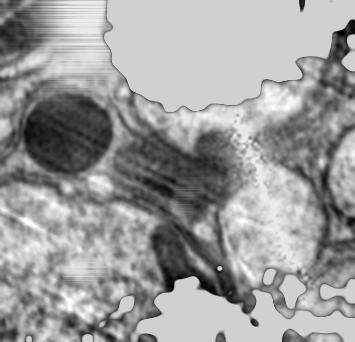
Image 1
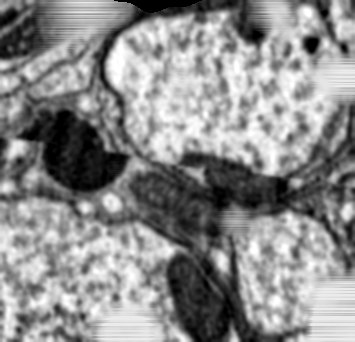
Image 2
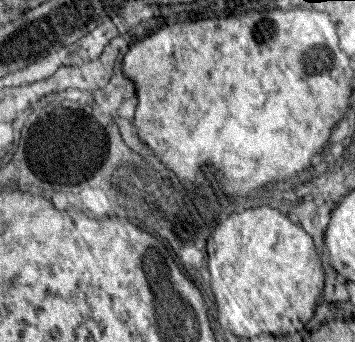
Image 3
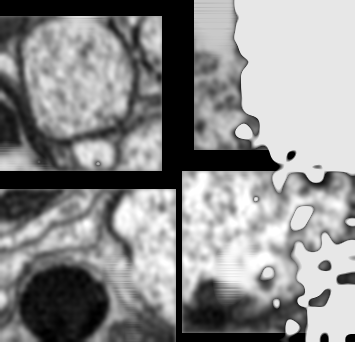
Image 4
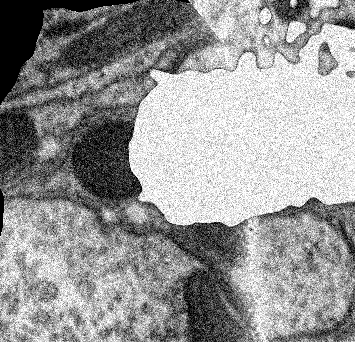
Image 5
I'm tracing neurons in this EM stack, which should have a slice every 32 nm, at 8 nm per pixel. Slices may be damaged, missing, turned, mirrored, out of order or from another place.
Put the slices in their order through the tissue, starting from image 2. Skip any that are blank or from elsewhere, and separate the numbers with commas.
2, 5, 4, 1, 3

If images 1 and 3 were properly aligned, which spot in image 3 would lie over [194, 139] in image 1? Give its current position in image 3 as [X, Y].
[191, 164]

